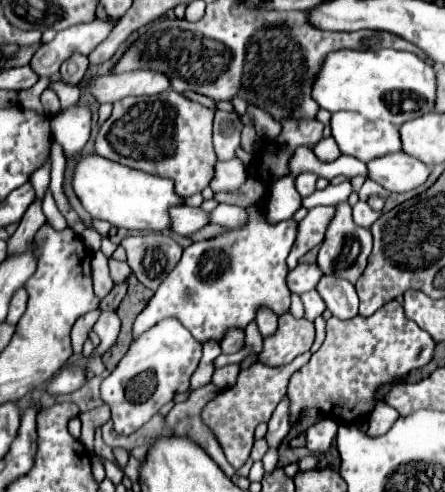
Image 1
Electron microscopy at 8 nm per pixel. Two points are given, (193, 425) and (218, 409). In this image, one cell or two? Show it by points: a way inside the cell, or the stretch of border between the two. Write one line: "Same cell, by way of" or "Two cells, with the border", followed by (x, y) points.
Two cells, with the border (221, 390), (221, 393), (218, 393), (218, 396), (212, 402), (209, 402), (201, 412), (201, 418), (209, 427), (209, 430), (213, 432), (214, 436)

